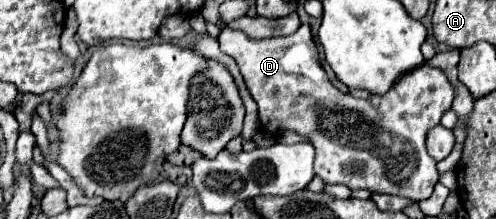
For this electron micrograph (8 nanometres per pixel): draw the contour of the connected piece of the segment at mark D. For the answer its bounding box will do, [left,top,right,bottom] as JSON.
[220,24,456,202]

